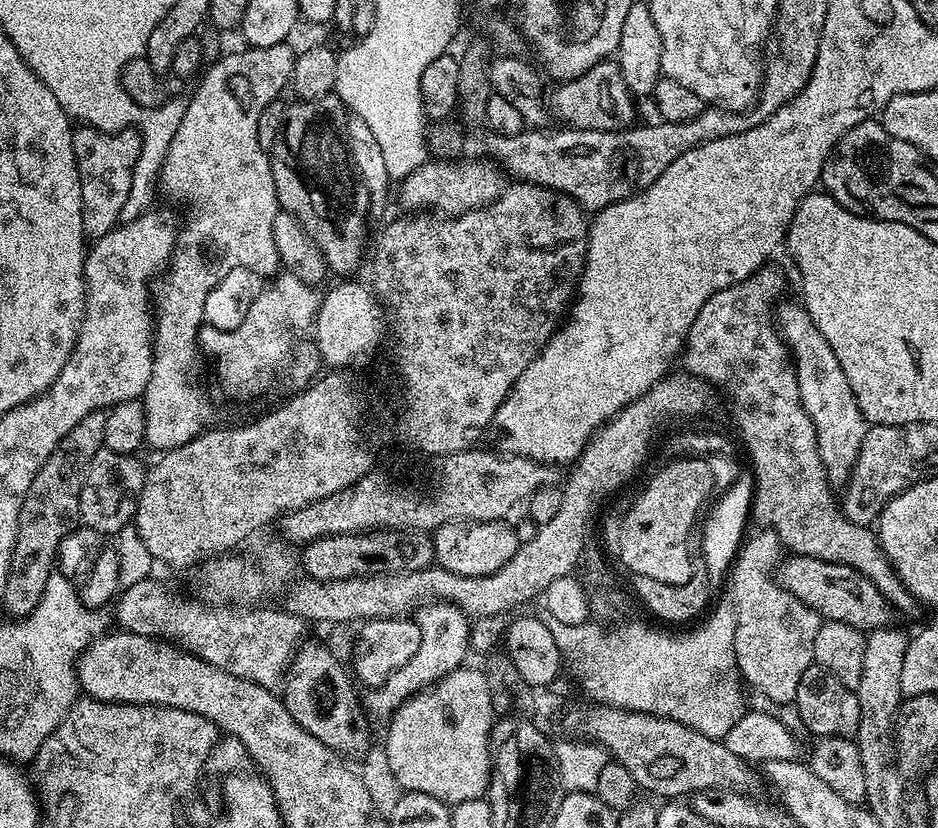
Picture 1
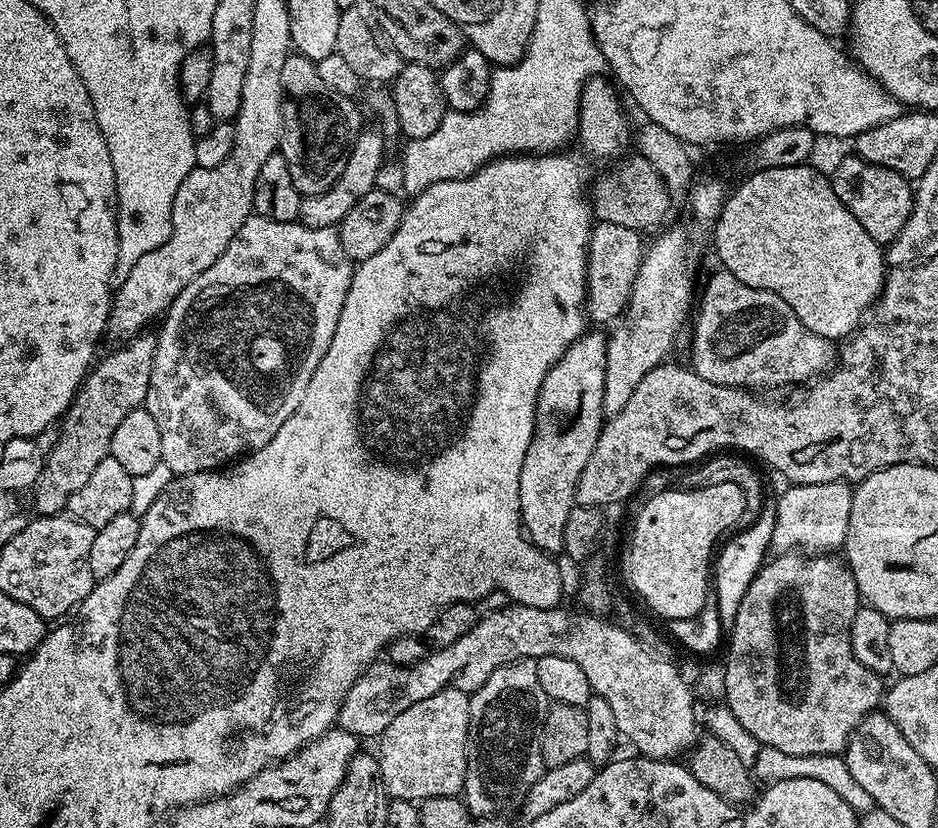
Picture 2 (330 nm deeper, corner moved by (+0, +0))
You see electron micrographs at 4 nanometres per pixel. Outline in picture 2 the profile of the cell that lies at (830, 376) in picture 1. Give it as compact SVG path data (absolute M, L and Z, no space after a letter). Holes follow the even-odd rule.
M717 270L709 278L704 293L699 293L694 316L695 312L690 367L706 382L749 390L755 389L755 384L804 386L837 363L837 345L806 330L798 322L798 314L778 294L746 286L729 272Z

